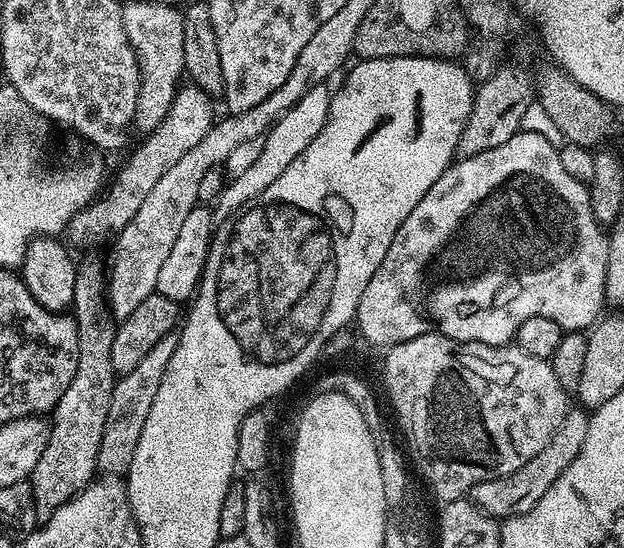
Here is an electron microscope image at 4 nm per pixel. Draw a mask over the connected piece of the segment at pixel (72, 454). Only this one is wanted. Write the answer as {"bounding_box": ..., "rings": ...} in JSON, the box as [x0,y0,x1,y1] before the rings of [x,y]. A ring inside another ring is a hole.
{"bounding_box":[28,259,116,517],"rings":[[[86,259],[77,264],[72,304],[72,322],[78,332],[74,376],[70,378],[69,385],[49,416],[46,444],[28,476],[34,507],[42,517],[49,517],[57,507],[83,491],[91,482],[92,473],[95,474],[96,471],[98,445],[104,433],[108,401],[116,382],[112,369],[114,330],[111,324],[106,324],[106,281],[103,264],[101,267],[94,259]]]}

